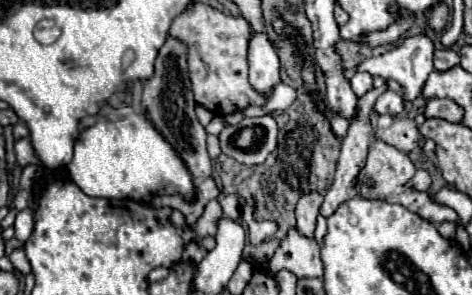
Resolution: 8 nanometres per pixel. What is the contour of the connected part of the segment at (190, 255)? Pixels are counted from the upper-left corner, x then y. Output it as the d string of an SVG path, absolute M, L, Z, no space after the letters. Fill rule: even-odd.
M194 241L192 243L188 243L186 247L184 247L184 253L182 253L182 261L192 261L192 263L200 263L202 261L202 257L204 257L204 253L206 253L206 249L200 249Z

